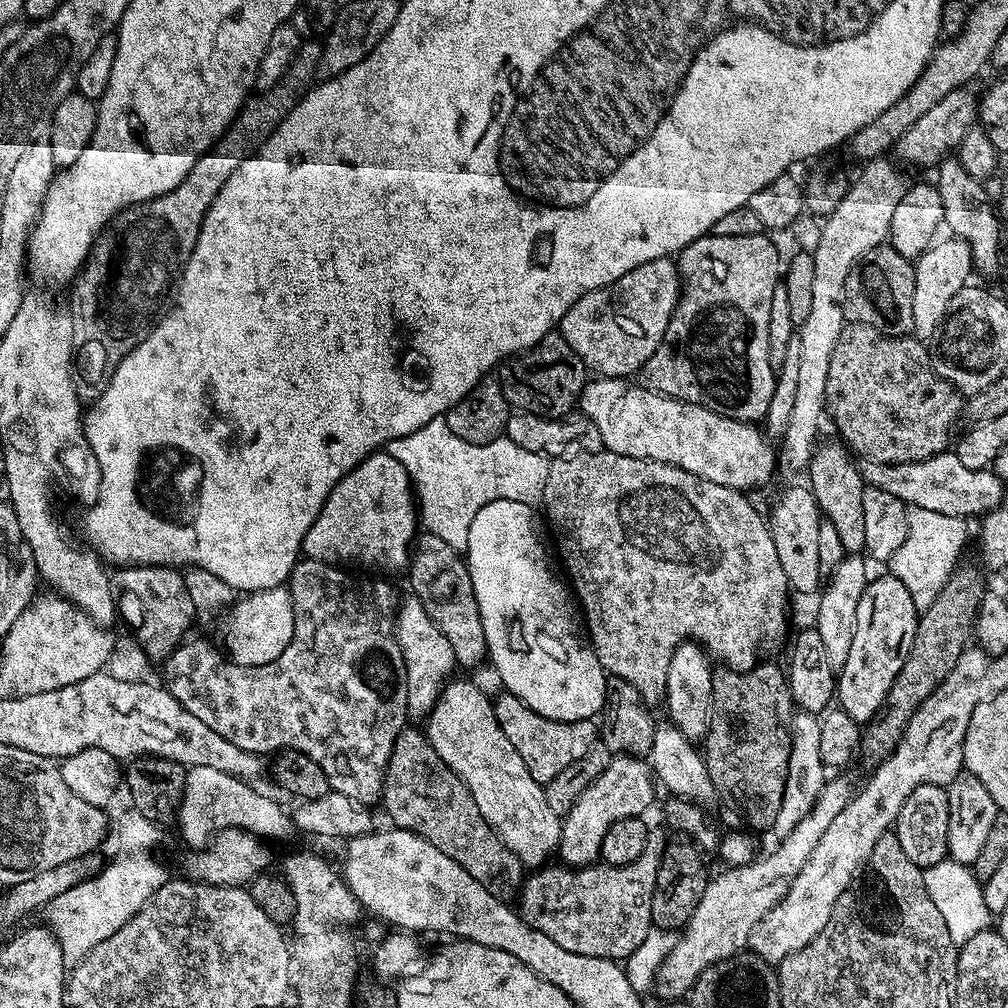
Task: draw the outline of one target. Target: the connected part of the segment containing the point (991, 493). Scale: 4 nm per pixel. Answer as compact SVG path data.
M952 450L940 452L922 462L879 464L869 460L863 465L862 475L865 485L886 490L886 494L894 494L894 498L906 505L922 510L934 510L934 514L947 516L983 517L993 508L997 508L1006 494L1005 481L999 480L987 468L970 470L970 466L962 466L962 462L958 462L955 451Z

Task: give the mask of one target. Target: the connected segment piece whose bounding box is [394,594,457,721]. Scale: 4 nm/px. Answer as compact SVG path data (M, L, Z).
M413 594L399 601L394 612L394 631L396 641L404 659L404 681L406 682L406 702L408 714L413 721L423 721L435 706L440 692L457 667L454 651L430 615L423 609L422 602Z

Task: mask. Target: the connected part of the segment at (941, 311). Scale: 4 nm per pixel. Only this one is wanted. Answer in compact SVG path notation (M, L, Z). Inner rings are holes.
M955 238L937 239L914 260L914 326L912 335L917 340L931 341L944 321L946 309L954 299L954 294L968 283L968 275L973 275L972 255L966 242Z

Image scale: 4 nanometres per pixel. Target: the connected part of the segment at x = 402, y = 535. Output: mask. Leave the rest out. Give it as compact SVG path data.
M377 450L365 456L354 470L350 470L336 483L334 490L330 490L318 518L314 518L314 526L306 530L302 552L307 559L323 564L351 566L353 569L377 568L380 574L403 573L413 557L417 536L418 505L414 499L412 479L406 474L402 462L398 462L387 450Z

